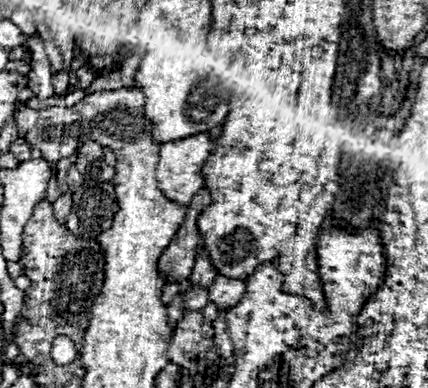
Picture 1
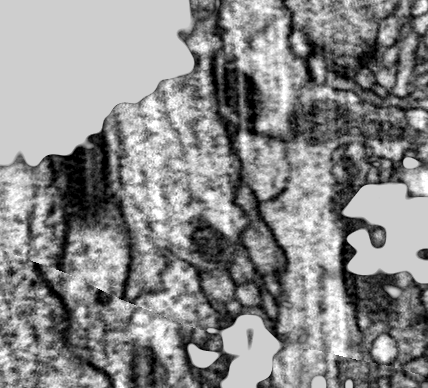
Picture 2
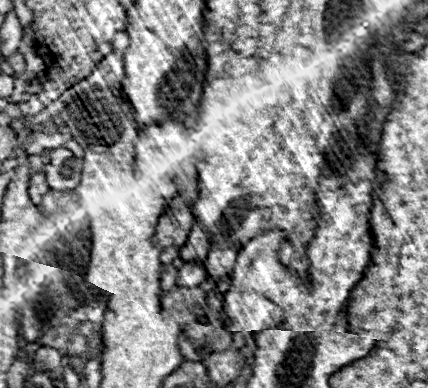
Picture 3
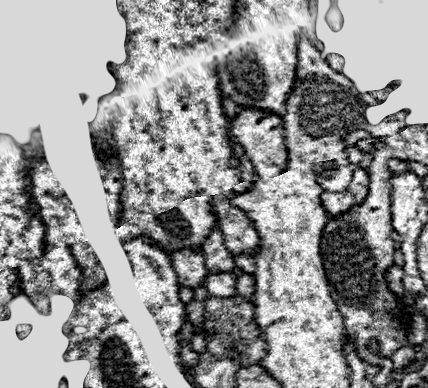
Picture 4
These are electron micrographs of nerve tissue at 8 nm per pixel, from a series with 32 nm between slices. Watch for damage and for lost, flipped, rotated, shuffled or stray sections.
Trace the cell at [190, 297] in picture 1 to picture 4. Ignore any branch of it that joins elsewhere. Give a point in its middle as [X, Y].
[223, 285]

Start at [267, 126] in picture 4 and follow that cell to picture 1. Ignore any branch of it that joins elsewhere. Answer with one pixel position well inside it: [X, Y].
[180, 174]

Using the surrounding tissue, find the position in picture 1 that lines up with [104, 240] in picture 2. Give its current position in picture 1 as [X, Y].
[343, 240]

